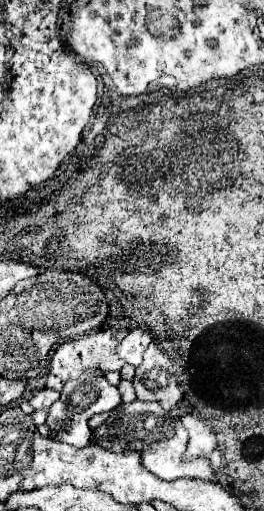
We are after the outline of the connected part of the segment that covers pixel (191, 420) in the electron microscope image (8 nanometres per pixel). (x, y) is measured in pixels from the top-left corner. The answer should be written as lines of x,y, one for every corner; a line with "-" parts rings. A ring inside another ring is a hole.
194,412
180,416
180,420
190,434
190,440
188,440
188,446
186,446
186,460
208,458
214,452
214,448
218,446
218,438
212,432
212,428
206,422
198,420

